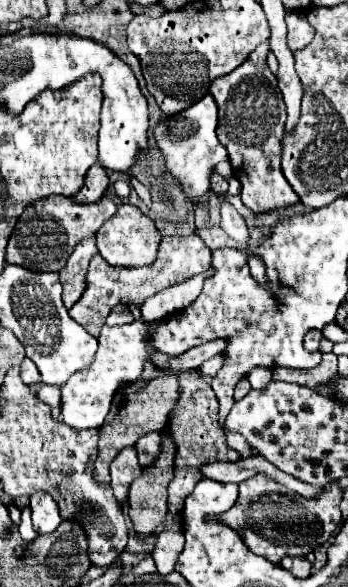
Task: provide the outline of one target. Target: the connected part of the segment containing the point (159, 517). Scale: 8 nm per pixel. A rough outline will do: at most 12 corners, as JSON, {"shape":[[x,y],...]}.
{"shape":[[163,430],[163,452],[129,490],[137,540],[163,530],[175,444]]}

